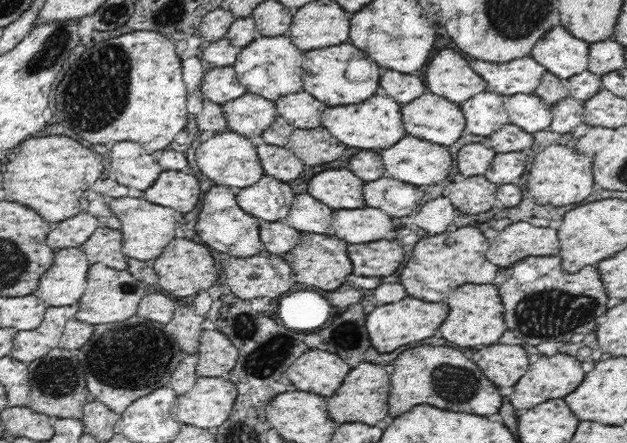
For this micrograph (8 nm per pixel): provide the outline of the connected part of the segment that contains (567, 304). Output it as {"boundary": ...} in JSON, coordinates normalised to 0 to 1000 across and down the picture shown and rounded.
{"boundary":[[[850,578],[831,587],[807,607],[815,623],[812,632],[794,646],[802,691],[805,691],[805,727],[812,745],[821,749],[825,763],[837,767],[837,777],[856,781],[863,772],[903,772],[914,754],[936,754],[949,745],[962,704],[968,704],[968,664],[955,632],[955,614],[946,600],[933,600],[927,614],[911,619],[896,607],[892,578]]]}

